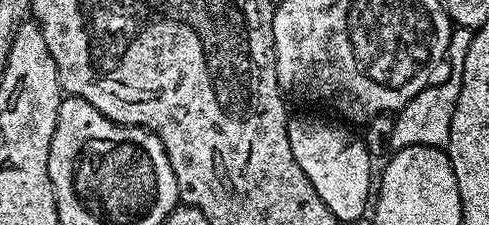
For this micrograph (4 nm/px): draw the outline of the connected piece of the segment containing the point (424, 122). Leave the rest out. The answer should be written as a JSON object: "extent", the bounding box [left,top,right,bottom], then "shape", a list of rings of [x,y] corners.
{"extent":[390,27,473,150],"shape":[[[458,27],[452,29],[452,38],[448,44],[446,58],[447,64],[452,64],[452,70],[449,71],[445,81],[438,82],[439,80],[437,80],[435,83],[429,84],[427,89],[414,95],[414,99],[410,99],[410,103],[406,103],[403,109],[395,114],[390,142],[393,150],[405,149],[411,145],[447,146],[450,123],[454,119],[454,107],[458,103],[458,95],[462,91],[462,71],[466,63],[466,51],[472,42],[472,35],[473,30],[471,29],[467,29],[464,33]]]}

